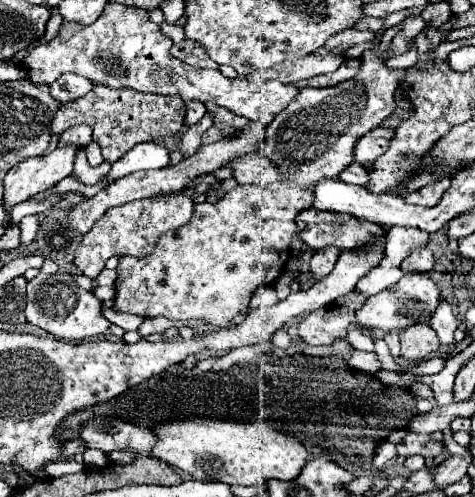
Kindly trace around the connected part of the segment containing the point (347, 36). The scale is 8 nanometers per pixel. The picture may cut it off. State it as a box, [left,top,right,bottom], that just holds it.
[326,30,376,48]

